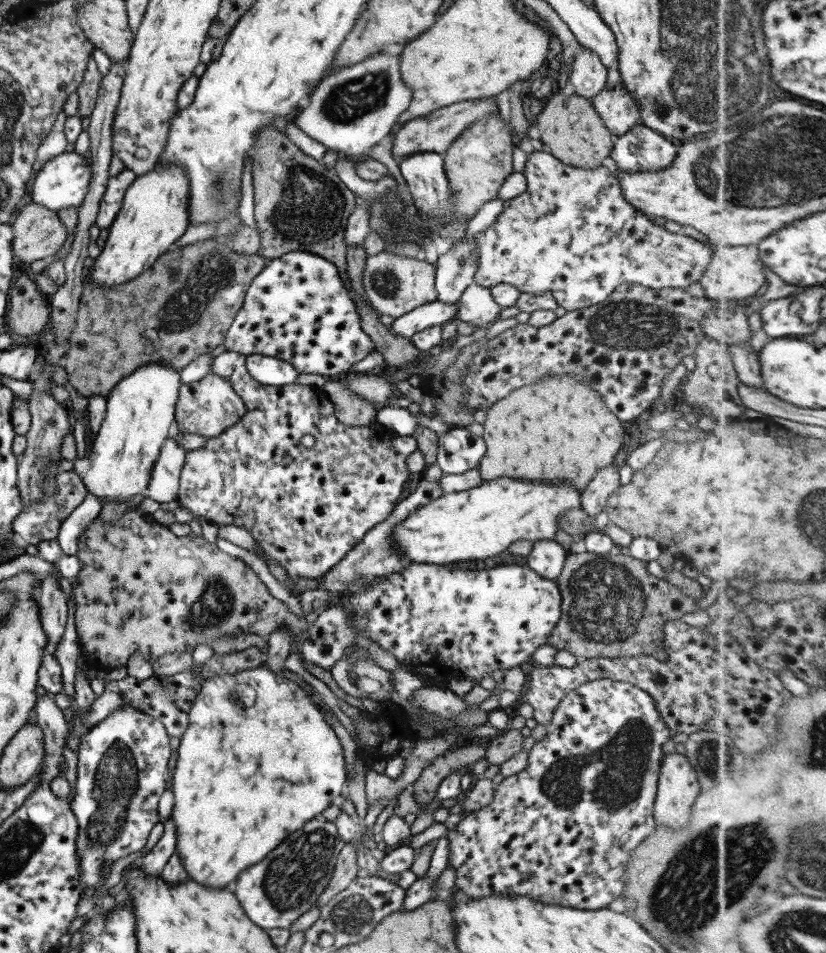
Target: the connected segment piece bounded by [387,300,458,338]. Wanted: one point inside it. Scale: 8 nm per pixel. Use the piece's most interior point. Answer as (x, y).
(435, 312)

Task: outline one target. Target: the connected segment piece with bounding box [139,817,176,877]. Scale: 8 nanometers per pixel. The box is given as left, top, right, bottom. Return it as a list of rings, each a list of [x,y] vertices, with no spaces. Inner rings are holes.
[[[171,817],[162,822],[163,833],[156,844],[141,858],[140,869],[148,876],[159,876],[169,857],[176,852],[176,834]]]

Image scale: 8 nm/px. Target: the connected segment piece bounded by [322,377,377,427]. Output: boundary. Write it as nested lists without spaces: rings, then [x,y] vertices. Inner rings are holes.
[[[339,377],[326,378],[322,390],[334,406],[336,419],[344,426],[363,427],[375,422],[375,406],[348,390]]]

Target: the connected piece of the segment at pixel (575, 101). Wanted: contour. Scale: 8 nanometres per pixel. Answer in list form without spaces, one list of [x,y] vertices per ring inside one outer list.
[[[561,92],[555,93],[547,99],[545,107],[537,116],[534,135],[542,142],[544,149],[546,149],[549,154],[552,154],[566,165],[584,169],[601,166],[601,160],[610,153],[612,141],[615,138],[615,136],[608,131],[608,128],[605,128],[605,125],[601,123],[601,119],[599,119],[599,116],[595,113],[588,99],[584,99],[582,96],[573,93],[565,96],[561,94]]]

